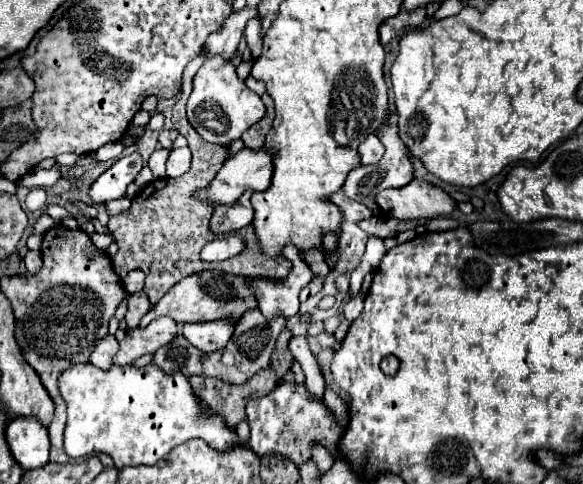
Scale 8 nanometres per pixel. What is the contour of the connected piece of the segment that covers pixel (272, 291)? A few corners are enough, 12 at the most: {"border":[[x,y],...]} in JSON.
{"border":[[292,244],[283,254],[293,264],[282,280],[246,282],[268,318],[298,314],[298,294],[312,280]]}

